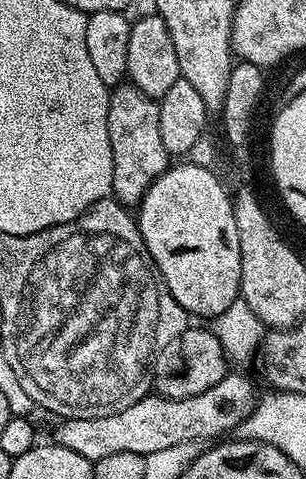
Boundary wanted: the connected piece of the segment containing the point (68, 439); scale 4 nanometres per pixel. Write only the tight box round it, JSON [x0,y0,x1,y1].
[55,372,254,463]

